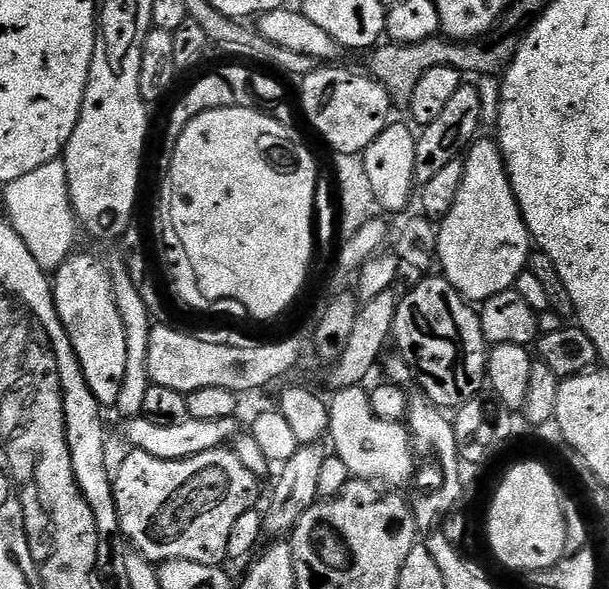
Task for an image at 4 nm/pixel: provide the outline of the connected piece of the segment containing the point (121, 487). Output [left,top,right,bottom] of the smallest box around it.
[112,448,261,566]

